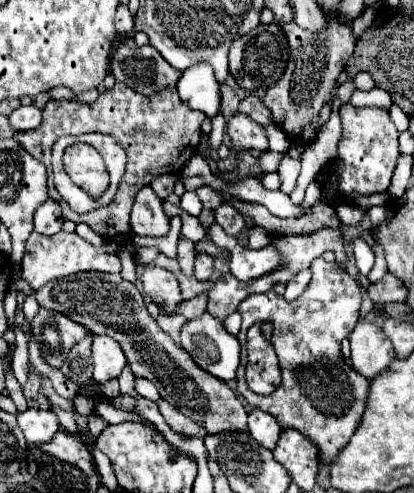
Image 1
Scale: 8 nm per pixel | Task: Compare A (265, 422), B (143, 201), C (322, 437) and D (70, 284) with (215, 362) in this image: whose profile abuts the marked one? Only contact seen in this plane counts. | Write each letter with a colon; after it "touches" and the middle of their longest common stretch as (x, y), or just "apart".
A: apart
B: apart
C: touches (239, 356)
D: touches (202, 367)

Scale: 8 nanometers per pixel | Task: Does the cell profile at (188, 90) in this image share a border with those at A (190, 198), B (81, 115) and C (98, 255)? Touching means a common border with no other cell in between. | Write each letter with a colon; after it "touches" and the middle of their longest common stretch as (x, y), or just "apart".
A: apart
B: touches (188, 105)
C: apart

